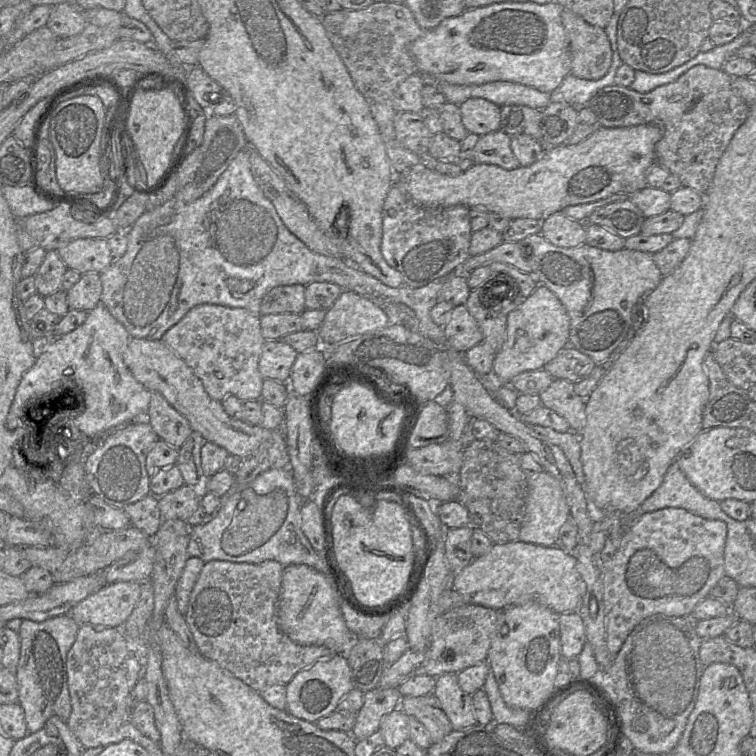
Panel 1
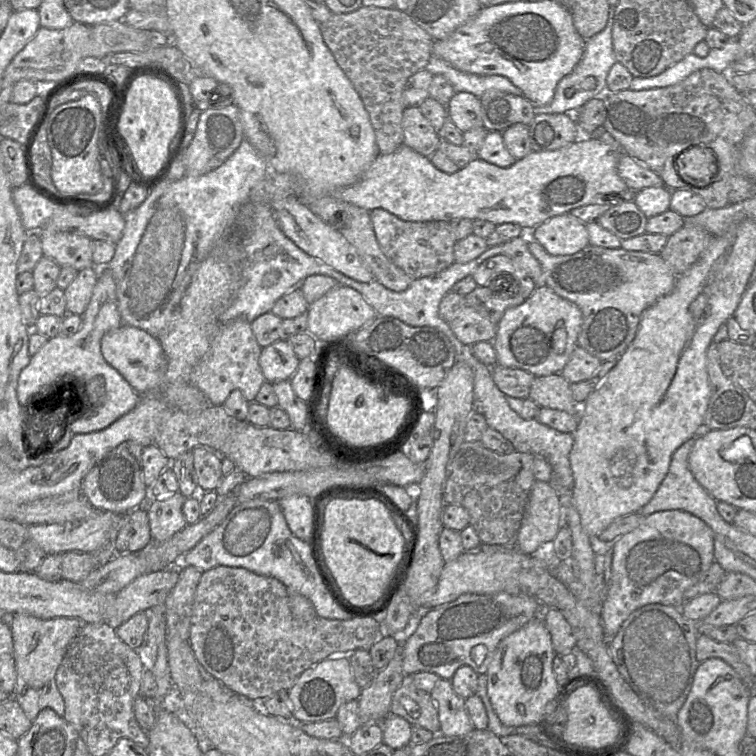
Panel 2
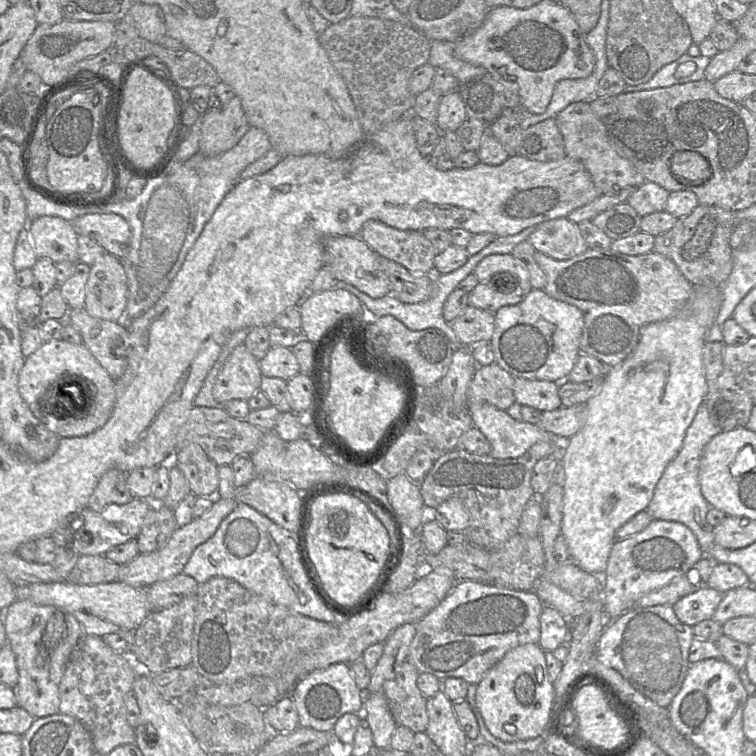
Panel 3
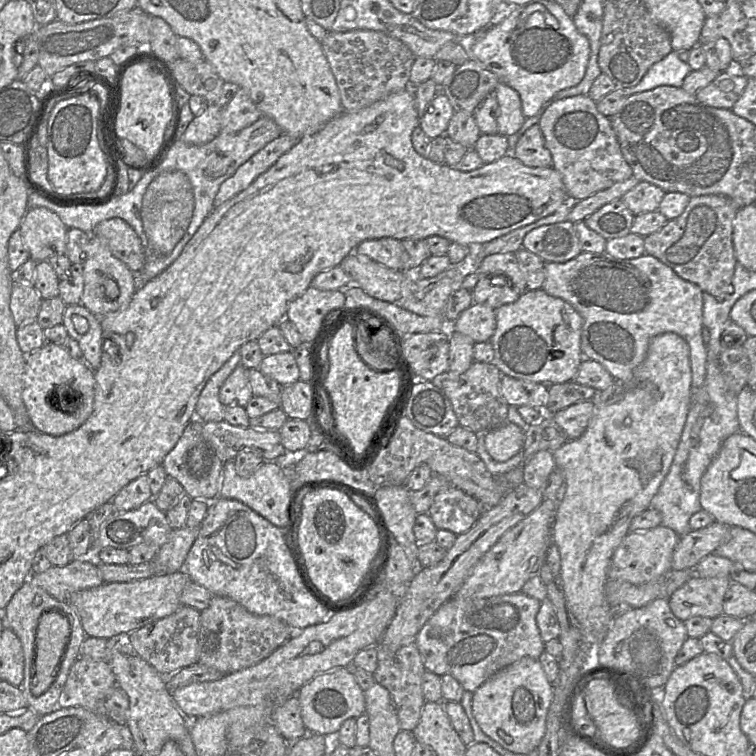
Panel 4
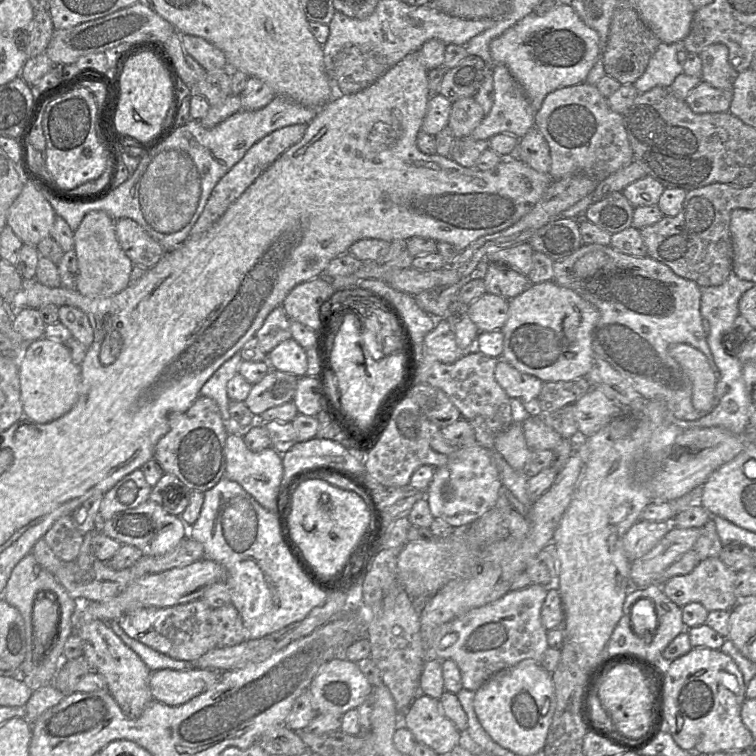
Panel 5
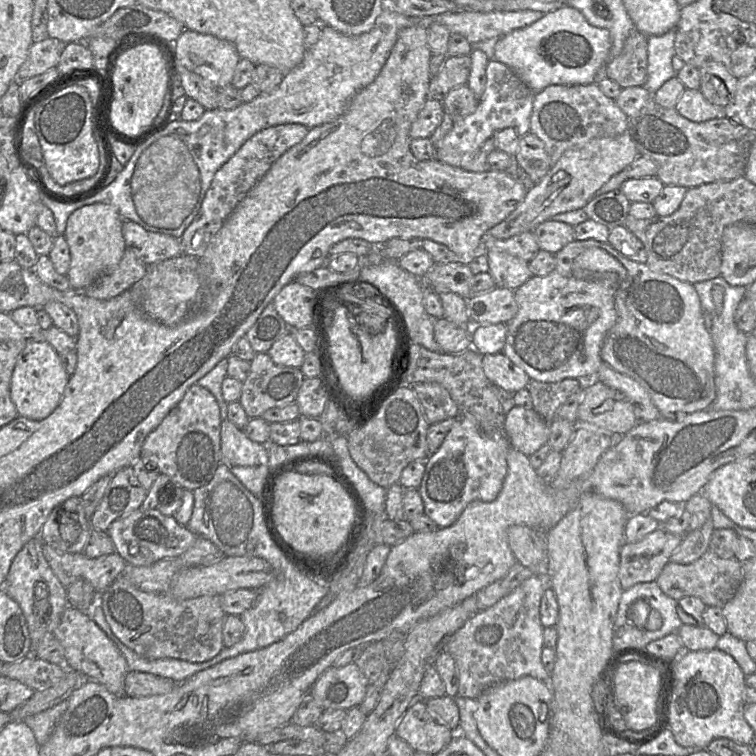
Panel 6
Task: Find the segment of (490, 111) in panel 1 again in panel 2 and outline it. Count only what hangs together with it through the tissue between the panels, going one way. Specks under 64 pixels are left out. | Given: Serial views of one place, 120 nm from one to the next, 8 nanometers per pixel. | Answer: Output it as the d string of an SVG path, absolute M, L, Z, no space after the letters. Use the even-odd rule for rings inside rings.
M457 92L446 108L447 115L461 132L482 127L482 108L477 96L468 92Z

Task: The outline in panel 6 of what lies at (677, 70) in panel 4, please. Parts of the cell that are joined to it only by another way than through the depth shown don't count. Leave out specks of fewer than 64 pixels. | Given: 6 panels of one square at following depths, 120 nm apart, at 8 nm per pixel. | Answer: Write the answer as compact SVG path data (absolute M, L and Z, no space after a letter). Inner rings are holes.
M675 30L660 36L648 36L647 80L644 87L653 95L667 80L675 77L672 58L674 50Z

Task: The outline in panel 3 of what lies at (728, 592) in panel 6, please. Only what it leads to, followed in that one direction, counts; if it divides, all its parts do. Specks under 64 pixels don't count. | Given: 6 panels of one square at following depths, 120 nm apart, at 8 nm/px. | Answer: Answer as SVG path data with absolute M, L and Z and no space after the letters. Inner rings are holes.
M707 587L681 598L672 607L681 623L693 627L713 617L723 596L717 590Z

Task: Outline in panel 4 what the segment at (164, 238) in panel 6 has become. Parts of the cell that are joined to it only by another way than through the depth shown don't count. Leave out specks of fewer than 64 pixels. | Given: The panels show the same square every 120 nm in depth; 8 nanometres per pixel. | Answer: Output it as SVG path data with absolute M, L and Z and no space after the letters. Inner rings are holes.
M110 218L100 222L91 233L104 240L117 259L127 265L135 274L145 264L141 241L134 229L121 218Z

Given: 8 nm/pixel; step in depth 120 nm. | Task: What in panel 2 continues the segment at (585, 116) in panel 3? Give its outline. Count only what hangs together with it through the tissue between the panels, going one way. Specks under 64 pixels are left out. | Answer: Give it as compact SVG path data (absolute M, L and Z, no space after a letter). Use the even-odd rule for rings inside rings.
M625 153L618 158L617 171L628 190L639 191L644 188L664 186L662 179L655 172Z

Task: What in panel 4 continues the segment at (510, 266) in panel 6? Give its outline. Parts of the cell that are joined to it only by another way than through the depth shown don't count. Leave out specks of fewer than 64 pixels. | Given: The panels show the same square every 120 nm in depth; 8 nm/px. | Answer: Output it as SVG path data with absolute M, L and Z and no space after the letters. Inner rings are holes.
M482 275L472 290L474 303L486 305L493 309L513 303L519 299L522 293L517 292L511 283L493 279L491 276Z

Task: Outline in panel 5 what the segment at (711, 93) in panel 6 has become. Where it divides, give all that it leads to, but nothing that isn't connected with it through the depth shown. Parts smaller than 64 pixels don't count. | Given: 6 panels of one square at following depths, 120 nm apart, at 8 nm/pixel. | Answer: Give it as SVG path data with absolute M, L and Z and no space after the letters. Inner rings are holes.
M709 45L698 55L702 63L702 81L717 89L733 88L734 78L738 73L729 64L726 45Z

